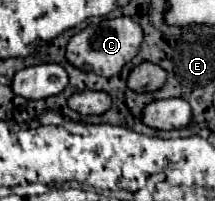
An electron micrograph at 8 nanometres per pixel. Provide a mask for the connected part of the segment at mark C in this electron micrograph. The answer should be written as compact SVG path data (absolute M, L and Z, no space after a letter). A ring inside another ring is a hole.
M113 18L89 24L85 30L71 36L67 42L65 58L79 70L87 66L87 72L95 72L99 76L113 76L121 72L121 68L139 52L143 40L143 30L131 18Z

